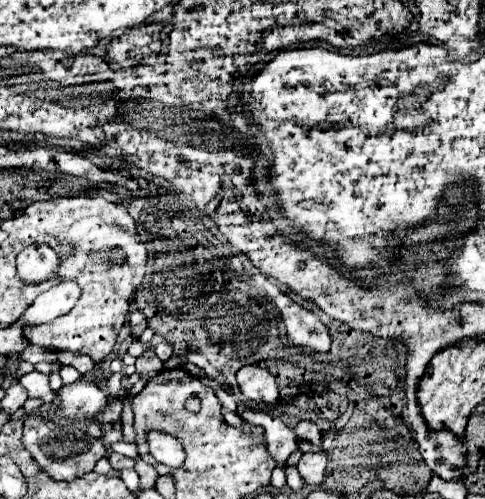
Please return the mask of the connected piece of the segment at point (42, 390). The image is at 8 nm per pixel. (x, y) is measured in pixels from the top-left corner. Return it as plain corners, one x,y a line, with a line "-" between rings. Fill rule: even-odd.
29,372
19,378
19,384
25,388
29,398
39,398
43,404
51,404
55,398
55,390
49,388
49,376
39,372

